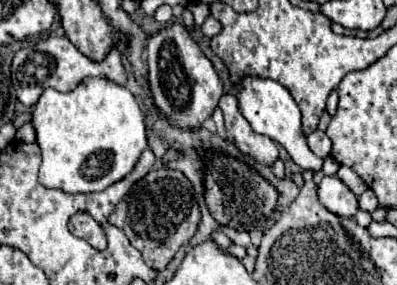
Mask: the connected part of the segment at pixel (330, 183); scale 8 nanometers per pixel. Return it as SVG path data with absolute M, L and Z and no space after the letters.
M324 176L318 186L318 198L326 210L336 216L352 218L358 212L358 200L338 176Z

